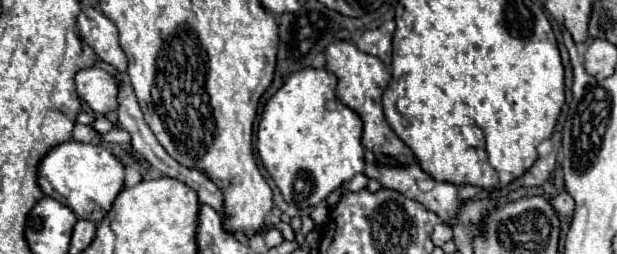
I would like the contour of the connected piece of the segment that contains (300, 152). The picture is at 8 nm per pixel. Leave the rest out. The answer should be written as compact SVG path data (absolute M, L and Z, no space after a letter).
M304 68L288 76L284 86L264 106L262 120L258 124L256 148L266 172L280 188L284 200L298 208L320 204L334 188L344 184L344 180L350 180L354 174L364 172L362 120L354 110L342 106L336 100L336 78L328 70Z

